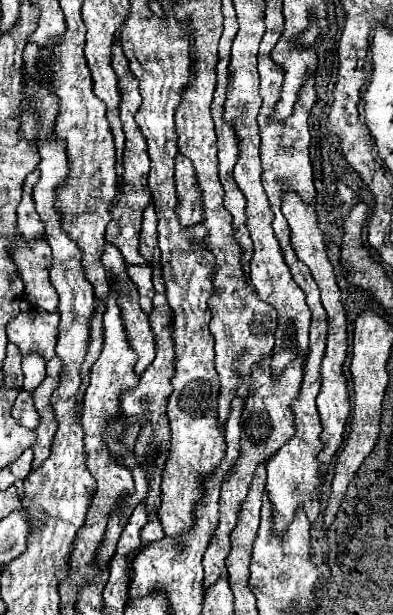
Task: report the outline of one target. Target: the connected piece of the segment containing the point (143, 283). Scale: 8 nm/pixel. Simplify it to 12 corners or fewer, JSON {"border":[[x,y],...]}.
{"border":[[126,266],[138,286],[140,306],[152,314],[152,266]]}

